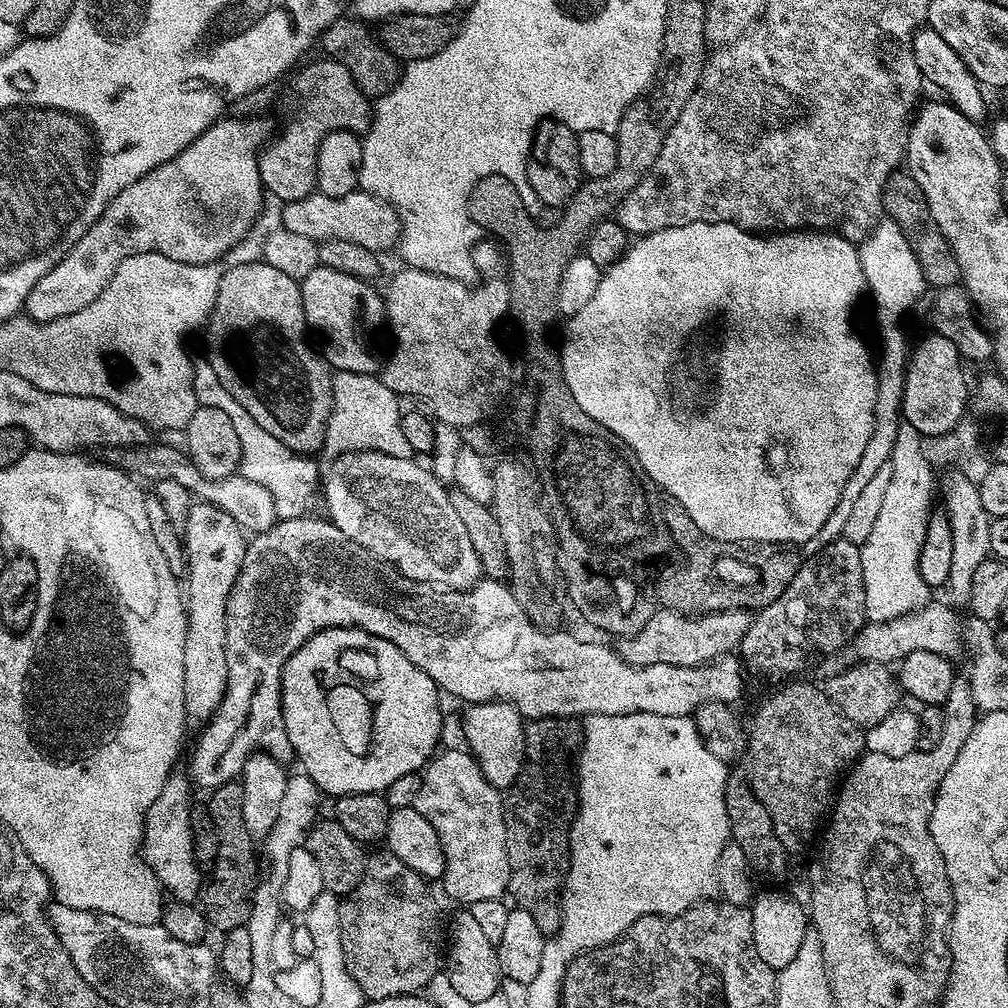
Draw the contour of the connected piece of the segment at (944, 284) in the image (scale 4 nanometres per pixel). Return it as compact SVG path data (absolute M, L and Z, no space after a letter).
M897 170L886 182L884 187L884 211L887 219L893 220L902 230L910 250L914 250L914 258L918 258L918 266L924 275L925 285L933 289L951 288L961 283L958 258L954 258L954 250L950 242L938 230L938 222L934 222L934 214L930 214L930 206L926 202L926 194L914 182L914 178L907 171Z

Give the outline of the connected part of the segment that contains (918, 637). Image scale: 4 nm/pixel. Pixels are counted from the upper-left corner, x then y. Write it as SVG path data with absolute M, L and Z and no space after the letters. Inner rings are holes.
M929 602L924 607L911 612L906 616L899 616L893 620L883 622L868 622L860 629L855 640L850 645L850 652L853 652L857 661L869 660L875 664L895 665L906 658L906 654L914 654L914 650L930 650L930 654L942 654L949 658L956 658L960 652L960 615L955 608L949 608L943 602Z

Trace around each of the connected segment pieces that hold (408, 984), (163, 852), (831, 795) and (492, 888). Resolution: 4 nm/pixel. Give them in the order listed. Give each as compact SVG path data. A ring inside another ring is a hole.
M381 850L367 857L364 861L364 873L354 891L348 893L339 901L340 910L340 945L344 951L344 965L348 967L348 973L352 976L352 983L360 987L368 1000L381 1000L382 998L394 998L395 996L415 996L423 993L431 985L434 976L442 968L442 946L440 950L440 908L436 905L434 897L428 893L429 885L423 876L419 876L402 858L398 858L393 852Z
M173 774L162 786L162 794L154 798L144 813L143 858L158 878L161 889L176 902L195 901L202 892L202 869L192 849L192 792L194 788L187 775Z
M796 682L777 687L780 689L757 710L756 717L752 720L752 732L750 728L746 736L746 760L752 763L752 793L758 798L758 802L762 802L762 806L766 806L766 814L770 814L770 822L774 822L774 834L778 834L778 842L782 842L784 851L789 854L804 852L808 847L813 847L838 799L838 789L848 769L866 751L865 729L846 718L839 704L834 703L825 689L823 692L812 684L792 683Z
M456 748L442 752L433 755L423 769L421 789L414 807L422 814L422 818L426 818L426 822L430 822L430 826L434 826L434 830L438 830L438 838L444 851L444 892L450 899L457 900L460 906L469 906L487 899L499 900L508 890L504 885L507 865L503 853L504 834L503 825L500 823L500 809L505 801L502 799L501 789L489 783L476 765L476 759L471 752L459 752Z

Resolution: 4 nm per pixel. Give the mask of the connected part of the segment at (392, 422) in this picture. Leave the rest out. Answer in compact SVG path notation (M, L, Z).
M337 371L332 378L332 413L324 435L325 453L385 452L394 458L413 459L414 451L402 434L401 397L385 386L379 375Z

